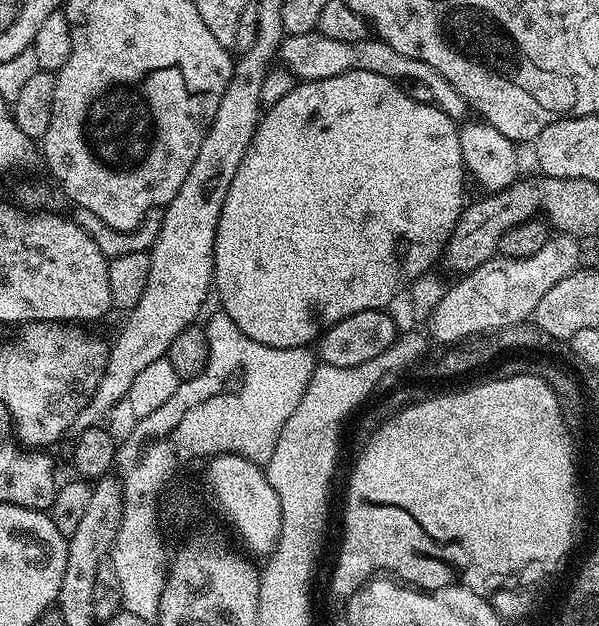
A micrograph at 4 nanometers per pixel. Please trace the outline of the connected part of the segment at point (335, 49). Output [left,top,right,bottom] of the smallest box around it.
[278,31,470,120]

